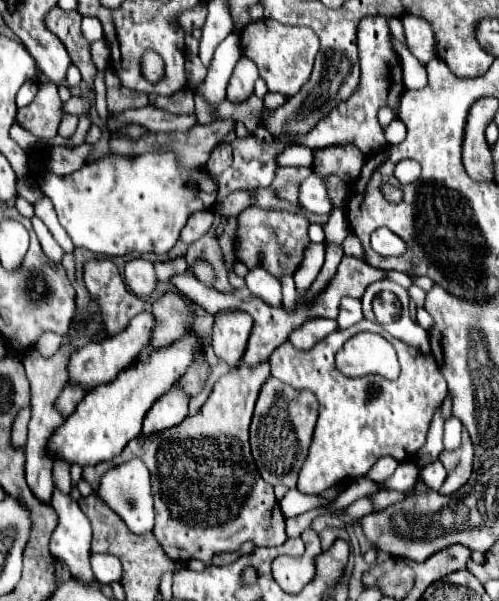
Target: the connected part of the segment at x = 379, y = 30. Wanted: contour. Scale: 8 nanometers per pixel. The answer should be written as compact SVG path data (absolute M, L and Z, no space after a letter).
M364 17L356 29L356 45L358 45L358 59L360 59L360 89L354 93L352 101L340 103L336 109L330 111L328 117L320 119L318 125L308 133L308 137L280 137L282 141L298 141L310 149L326 149L334 145L354 145L364 155L376 153L376 149L386 147L386 139L382 127L376 119L376 113L382 105L392 105L396 111L400 93L404 91L402 85L402 65L400 57L392 49L392 35L388 29L388 17Z

